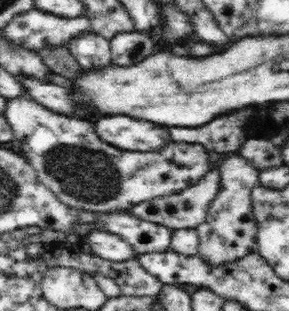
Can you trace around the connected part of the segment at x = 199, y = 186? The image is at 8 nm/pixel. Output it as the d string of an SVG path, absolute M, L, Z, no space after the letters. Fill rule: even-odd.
M209 171L197 184L184 188L180 193L159 197L150 201L143 201L135 208L127 208L127 213L135 212L135 217L163 225L172 231L179 229L196 229L205 222L209 207L219 190L219 171Z

